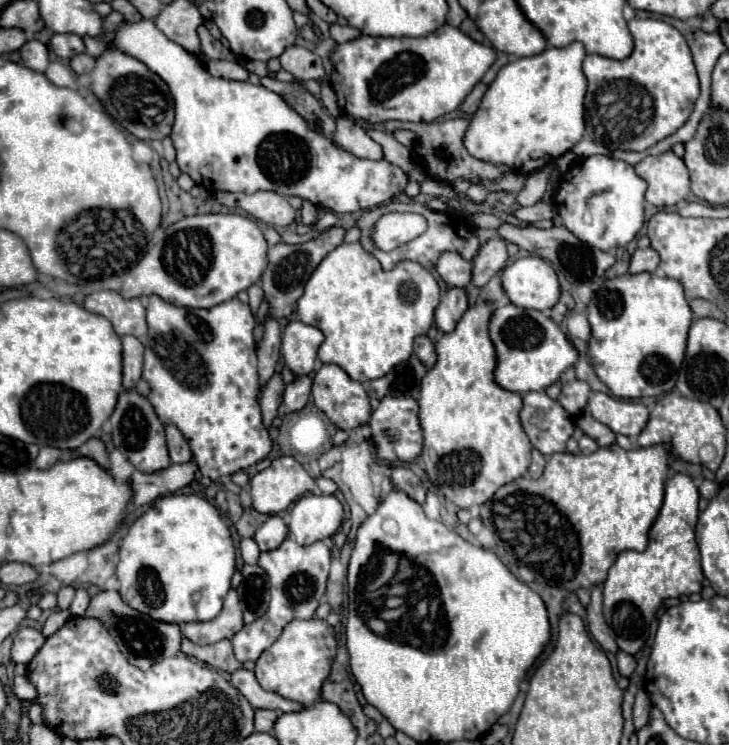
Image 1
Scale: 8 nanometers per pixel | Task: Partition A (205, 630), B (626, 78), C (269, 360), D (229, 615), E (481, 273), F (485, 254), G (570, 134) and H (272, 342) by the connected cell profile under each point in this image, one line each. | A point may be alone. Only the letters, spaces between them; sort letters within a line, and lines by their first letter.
A D
B
C H
E F
G

